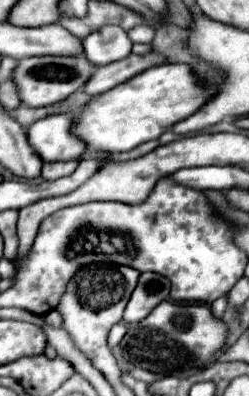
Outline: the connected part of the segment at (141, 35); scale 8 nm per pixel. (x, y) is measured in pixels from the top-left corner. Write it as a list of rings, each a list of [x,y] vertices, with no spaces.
[[[139,25],[139,27],[133,27],[129,31],[129,39],[133,43],[147,43],[147,45],[151,45],[153,37],[155,37],[155,27],[149,27],[149,25]]]

